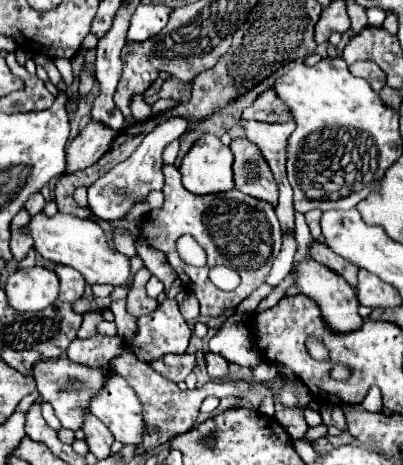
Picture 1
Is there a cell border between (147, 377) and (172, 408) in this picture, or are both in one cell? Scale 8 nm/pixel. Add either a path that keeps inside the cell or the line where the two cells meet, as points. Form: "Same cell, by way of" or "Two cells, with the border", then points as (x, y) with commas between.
Same cell, by way of (164, 407)

